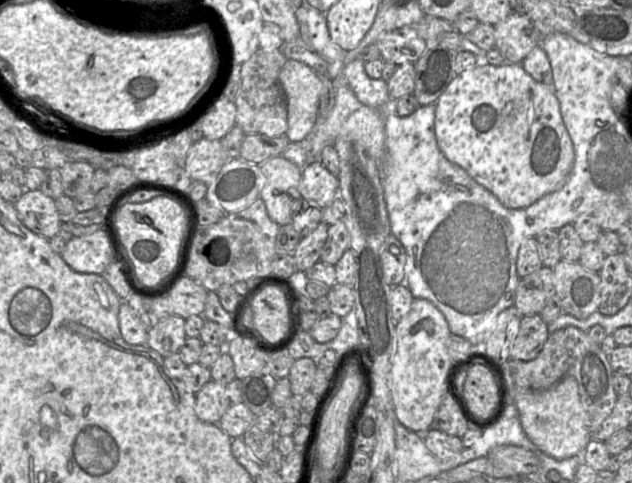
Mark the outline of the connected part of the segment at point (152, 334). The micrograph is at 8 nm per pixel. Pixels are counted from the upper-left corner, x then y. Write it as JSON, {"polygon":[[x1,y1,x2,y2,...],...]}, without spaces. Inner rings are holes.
{"polygon":[[175,314,158,320,148,330,146,345,164,358,178,353,187,338,185,320,185,318]]}

